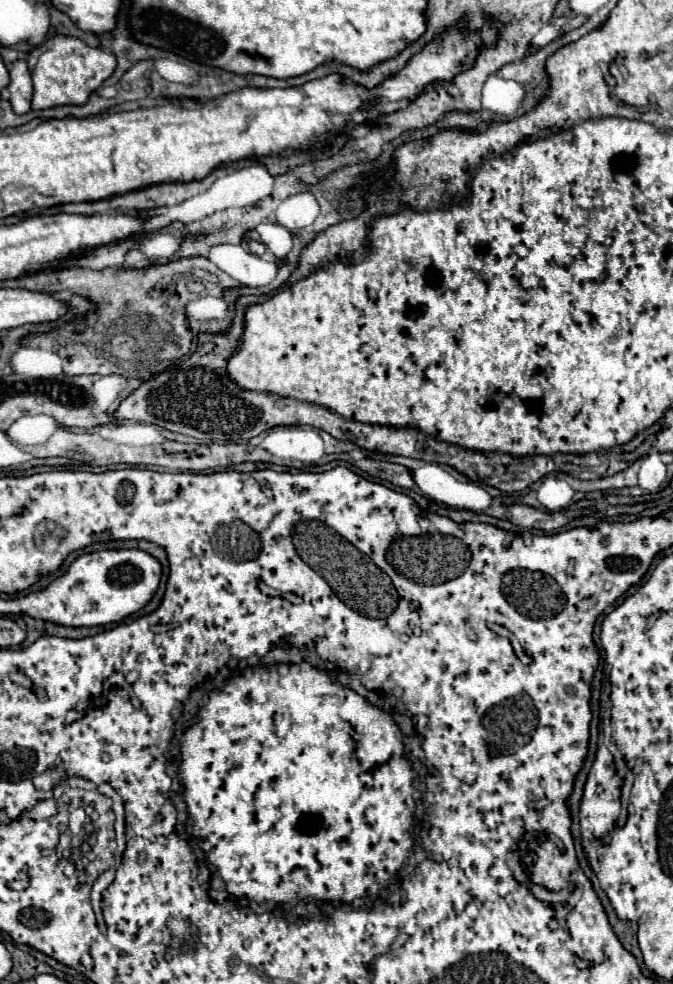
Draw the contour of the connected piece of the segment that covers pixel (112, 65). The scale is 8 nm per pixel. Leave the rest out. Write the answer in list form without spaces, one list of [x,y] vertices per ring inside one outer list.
[[[54,35],[46,39],[42,45],[34,47],[28,53],[28,69],[34,81],[34,95],[32,95],[32,109],[48,109],[48,107],[58,107],[58,105],[84,105],[90,97],[92,91],[96,91],[116,69],[116,59],[108,51],[100,47],[90,47],[84,41],[76,37],[66,37],[66,35]]]

